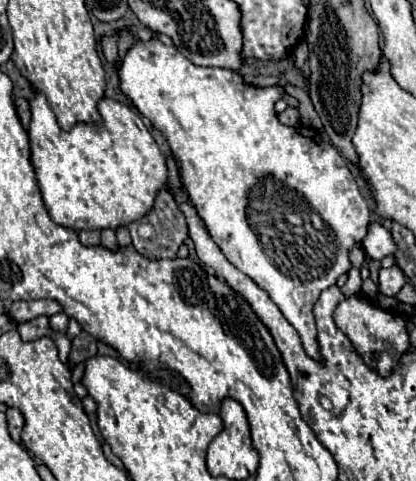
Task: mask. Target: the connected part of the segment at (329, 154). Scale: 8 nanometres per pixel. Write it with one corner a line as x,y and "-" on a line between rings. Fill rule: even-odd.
151,38
149,42
135,42
123,56
121,64
119,64
119,88
121,92
131,100
131,104
145,116
151,120
153,128
157,128
165,140
169,142
177,162
179,162
179,172
181,172
181,182
183,188
191,200
191,204
195,206
199,218
205,222
211,240
221,248
221,252
225,254
225,258
239,268
243,274
247,274
259,288
263,288
269,298
279,306
279,310
283,312
283,316
291,322
291,326
297,330
305,352
317,360
321,360
321,352
319,352
319,344
317,344
317,326
315,326
315,316
313,316
313,304
319,300
319,294
323,290
327,290
329,286
335,284
335,280
345,274
351,264
349,264
349,250
359,244
365,238
367,226
369,226
369,218
371,218
371,210
369,204
365,200
365,196
361,194
347,162
343,160
343,156
333,148
333,144
329,144
327,138
317,138
313,132
311,136
303,136
297,128
291,126
283,126
273,110
273,104
285,96
285,88
283,86
271,86
271,88
255,88
255,86
247,86
241,78
239,72
235,70
227,70
227,68
203,68
193,64
191,60
187,60
175,46
165,46
163,42
159,42
157,38

